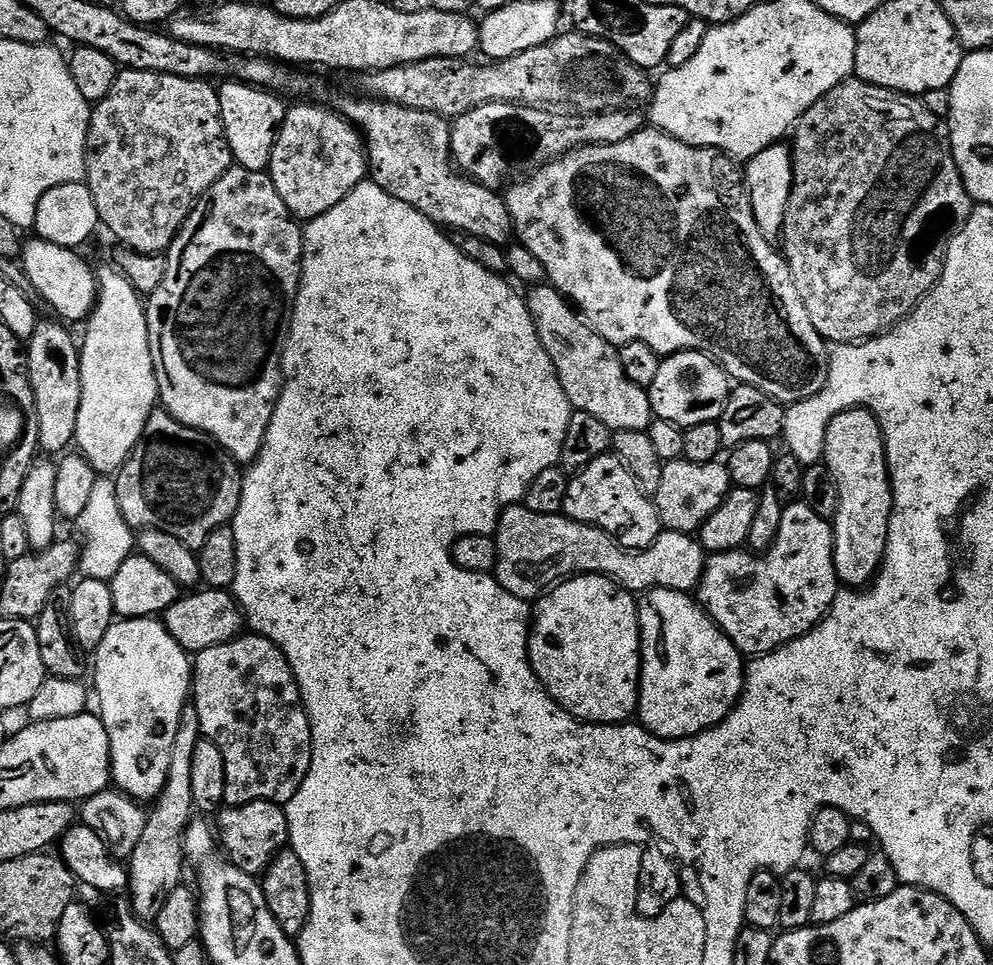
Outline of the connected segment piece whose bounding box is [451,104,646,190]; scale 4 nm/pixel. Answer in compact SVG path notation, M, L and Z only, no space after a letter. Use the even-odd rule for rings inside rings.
M483 104L451 121L452 158L463 175L482 186L500 190L517 174L543 168L575 148L585 148L587 144L613 144L630 138L646 124L645 117L638 113L621 110L565 114L560 110L532 108L528 104Z

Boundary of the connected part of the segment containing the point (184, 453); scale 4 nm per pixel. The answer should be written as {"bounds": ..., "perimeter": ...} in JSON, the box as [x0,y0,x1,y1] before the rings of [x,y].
{"bounds":[115,410,245,550],"perimeter":[[[157,410],[146,422],[146,430],[140,445],[133,450],[132,457],[125,462],[115,477],[118,510],[133,530],[157,528],[174,534],[187,548],[198,550],[216,528],[223,528],[236,515],[245,473],[233,456],[212,436],[197,428],[176,421],[169,412]]]}

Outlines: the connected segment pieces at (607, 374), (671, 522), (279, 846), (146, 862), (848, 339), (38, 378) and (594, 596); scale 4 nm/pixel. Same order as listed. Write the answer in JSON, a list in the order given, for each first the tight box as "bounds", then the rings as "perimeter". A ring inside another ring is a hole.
[{"bounds":[526,282,654,432],"perimeter":[[[547,282],[529,287],[526,303],[538,338],[546,354],[550,354],[550,362],[573,409],[606,422],[613,432],[648,429],[654,419],[650,398],[645,389],[626,378],[617,345],[603,340],[569,300]]]},{"bounds":[654,460,734,533],"perimeter":[[[669,460],[662,470],[662,482],[654,497],[660,523],[669,532],[699,533],[700,528],[722,506],[734,485],[723,463],[699,464],[689,460]]]},{"bounds":[218,800,289,878],"perimeter":[[[259,800],[243,804],[237,808],[225,807],[219,813],[220,832],[218,828],[218,844],[229,864],[238,870],[257,878],[263,877],[264,872],[274,862],[279,852],[289,847],[288,819],[283,807],[273,800]]]},{"bounds":[127,706,201,922],"perimeter":[[[194,706],[185,707],[178,734],[174,736],[174,750],[170,754],[170,770],[166,778],[166,786],[161,790],[154,807],[148,812],[146,830],[142,830],[142,839],[134,846],[130,859],[127,861],[128,892],[132,912],[145,922],[155,922],[158,914],[166,907],[170,894],[182,886],[180,880],[184,876],[184,833],[194,819],[194,793],[192,791],[191,772],[194,750],[201,740],[198,710]]]},{"bounds":[782,78,974,345],"perimeter":[[[849,78],[834,86],[834,90],[830,90],[822,98],[818,98],[818,102],[814,102],[814,106],[810,106],[810,110],[804,112],[800,121],[796,123],[790,147],[792,189],[790,202],[786,206],[782,255],[794,278],[794,286],[798,286],[798,295],[802,297],[802,302],[806,302],[806,314],[810,314],[814,330],[818,330],[818,334],[829,345],[859,344],[861,340],[873,340],[907,318],[932,291],[932,287],[939,282],[941,274],[944,273],[944,259],[950,242],[972,217],[974,201],[966,190],[962,174],[954,162],[948,125],[943,119],[932,114],[920,98],[905,96],[902,92],[892,92],[888,88],[879,88],[864,80]]]},{"bounds":[27,319,82,454],"perimeter":[[[45,319],[39,324],[32,339],[27,341],[28,377],[36,403],[34,414],[38,418],[38,426],[35,431],[38,433],[39,451],[44,454],[64,454],[73,447],[76,439],[78,410],[82,402],[81,345],[77,337],[76,340],[72,337],[72,332],[68,329],[71,327],[65,326],[59,319],[51,319]]]},{"bounds":[528,574,640,724],"perimeter":[[[585,574],[582,576],[569,576],[567,580],[561,580],[551,590],[544,593],[543,596],[539,597],[534,604],[534,615],[530,625],[530,631],[528,633],[528,660],[532,664],[534,674],[542,683],[544,688],[549,692],[553,698],[559,702],[562,707],[568,711],[571,716],[576,720],[582,720],[585,724],[622,724],[631,721],[633,717],[637,715],[640,707],[640,610],[638,607],[638,600],[635,595],[631,592],[627,592],[625,588],[620,587],[615,580],[612,580],[609,576],[593,576],[591,574]]]}]

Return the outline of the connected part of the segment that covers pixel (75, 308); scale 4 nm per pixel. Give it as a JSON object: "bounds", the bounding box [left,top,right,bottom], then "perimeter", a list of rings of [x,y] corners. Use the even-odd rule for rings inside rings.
{"bounds":[22,238,97,322],"perimeter":[[[32,238],[32,241],[29,244],[27,241],[22,248],[22,267],[28,275],[31,291],[41,301],[44,299],[57,312],[53,313],[64,322],[87,321],[97,304],[97,273],[76,252],[79,251],[39,238]]]}

